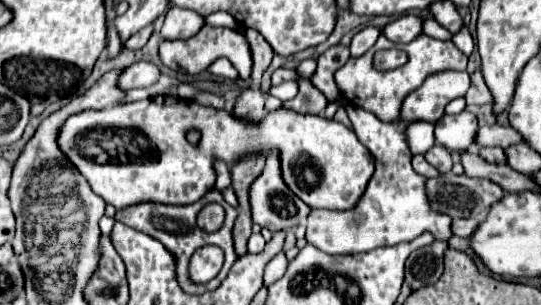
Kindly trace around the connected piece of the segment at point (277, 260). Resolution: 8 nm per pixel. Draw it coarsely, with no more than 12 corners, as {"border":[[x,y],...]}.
{"border":[[283,251],[265,268],[263,286],[279,280],[286,272],[288,260]]}

